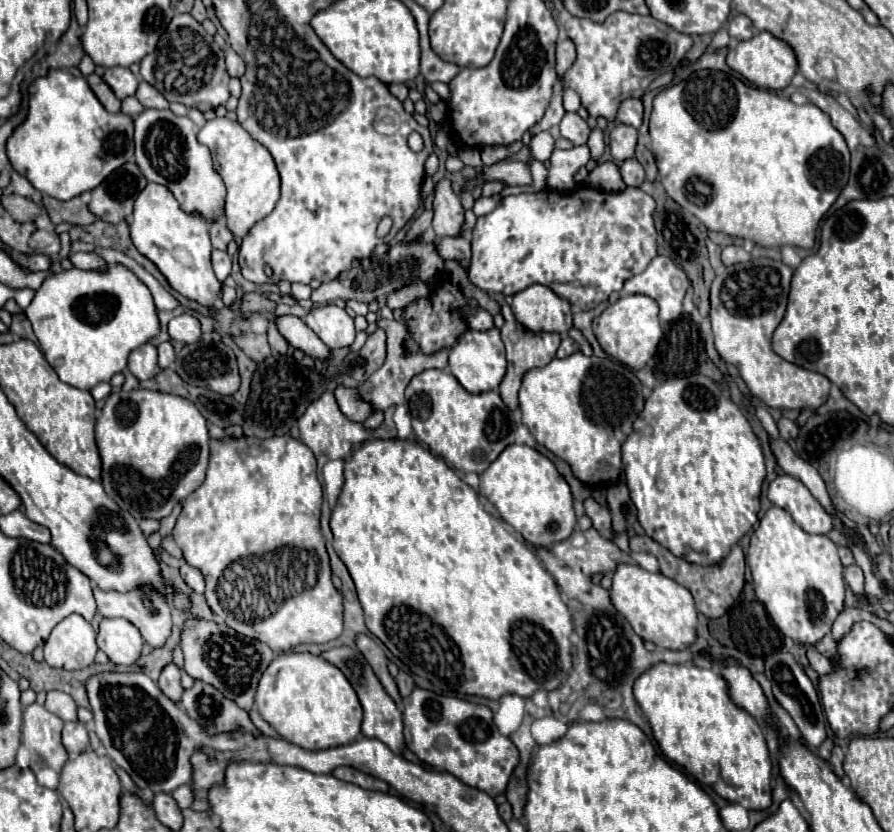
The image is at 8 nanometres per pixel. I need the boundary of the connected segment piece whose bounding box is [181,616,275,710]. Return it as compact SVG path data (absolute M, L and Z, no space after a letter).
M197 616L187 618L181 628L181 650L185 654L183 668L189 676L215 686L243 710L249 710L253 706L253 696L261 678L259 670L265 670L275 658L273 650L267 644L237 634L223 622L203 620Z

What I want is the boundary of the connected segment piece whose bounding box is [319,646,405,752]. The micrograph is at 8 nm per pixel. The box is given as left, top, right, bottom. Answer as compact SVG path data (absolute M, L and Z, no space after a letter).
M339 646L339 648L331 648L319 654L321 658L325 658L327 662L331 662L333 666L337 666L347 680L351 682L353 690L359 696L359 702L363 706L363 726L361 732L369 738L377 738L381 742L385 742L393 752L401 752L405 748L403 742L403 720L401 720L401 710L397 708L397 704L391 700L391 696L385 692L385 688L381 686L381 682L377 680L377 676L373 674L371 666L367 664L367 660L363 658L363 654L355 648L349 646Z

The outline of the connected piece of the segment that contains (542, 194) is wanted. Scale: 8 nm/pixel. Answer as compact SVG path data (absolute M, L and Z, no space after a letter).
M582 186L570 194L545 190L507 196L491 214L477 218L471 232L473 252L469 280L485 292L501 292L503 296L513 296L531 284L543 284L557 296L569 300L573 308L593 310L597 304L605 302L613 290L621 290L627 278L641 274L641 270L645 270L645 266L657 256L653 210L655 200L641 188L625 188L617 194L609 194Z

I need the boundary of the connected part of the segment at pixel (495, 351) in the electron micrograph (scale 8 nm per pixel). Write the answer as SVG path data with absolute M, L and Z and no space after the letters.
M497 328L487 330L487 332L467 330L459 338L459 342L449 350L449 370L459 380L459 384L471 394L495 390L501 384L501 378L505 376L505 368L507 368L505 346L501 342Z

